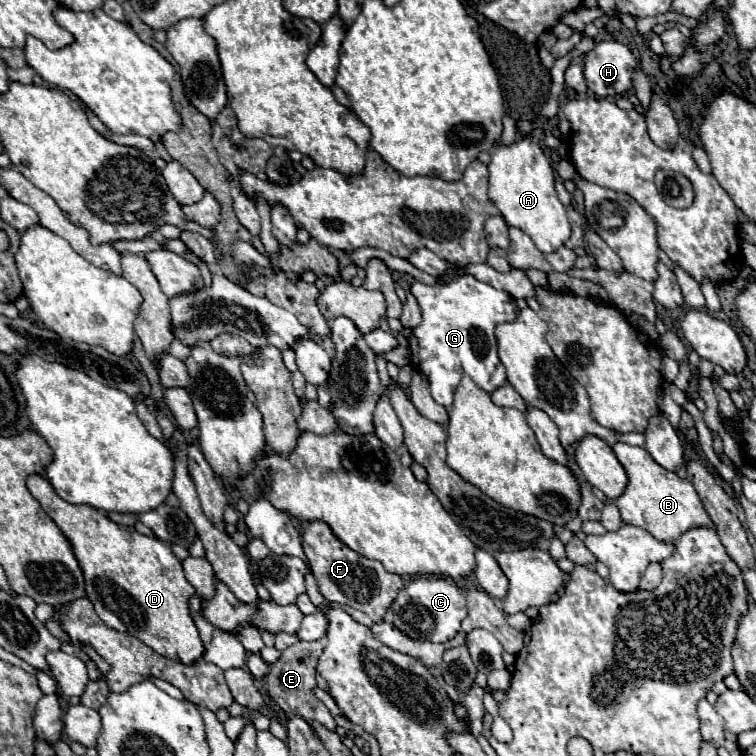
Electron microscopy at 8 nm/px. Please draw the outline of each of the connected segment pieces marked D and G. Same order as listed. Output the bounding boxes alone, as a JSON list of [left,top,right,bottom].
[[26,474,204,664],[408,274,518,408]]

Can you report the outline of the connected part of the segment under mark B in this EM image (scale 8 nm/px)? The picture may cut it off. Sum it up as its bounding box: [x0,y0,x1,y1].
[612,442,712,542]

